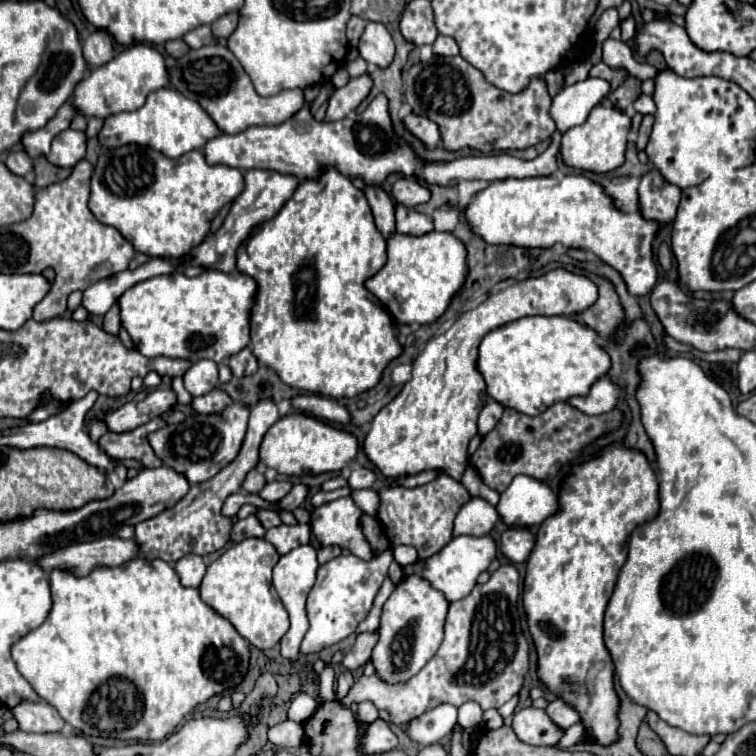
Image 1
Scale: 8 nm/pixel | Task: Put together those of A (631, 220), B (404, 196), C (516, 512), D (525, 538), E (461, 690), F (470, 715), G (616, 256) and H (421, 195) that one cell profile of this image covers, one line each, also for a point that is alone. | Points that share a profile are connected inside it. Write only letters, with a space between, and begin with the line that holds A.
A G
B H
C
D
E
F

